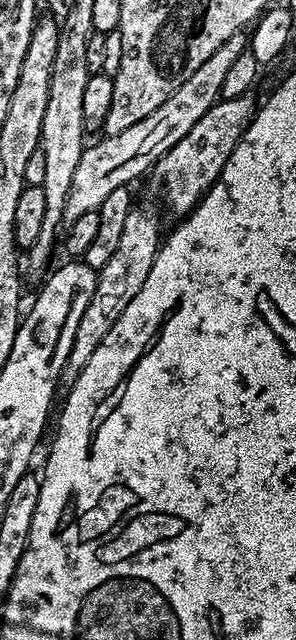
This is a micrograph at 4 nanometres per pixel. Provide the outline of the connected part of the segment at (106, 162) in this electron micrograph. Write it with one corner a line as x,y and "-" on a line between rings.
244,31
234,34
229,40
224,41
170,98
154,109
153,113
137,124
130,125
129,129
124,129
122,133
103,136
98,143
89,144
79,158
78,166
74,169
73,180
70,181
64,223
70,225
78,221
82,213
99,211
102,201
106,201
106,197
110,197
114,189
131,184
134,182
132,180
142,173
147,174
153,164
177,144
215,103
219,102
226,74
234,61
248,49
249,43

